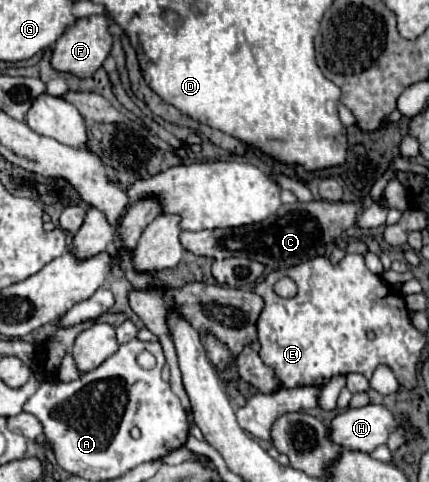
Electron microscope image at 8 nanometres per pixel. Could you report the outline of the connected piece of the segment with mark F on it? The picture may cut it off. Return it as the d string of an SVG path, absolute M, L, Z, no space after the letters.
M105 16L79 18L55 42L55 48L53 48L53 54L51 54L51 66L57 72L67 72L67 74L73 74L77 78L89 78L89 76L95 74L97 68L101 68L103 60L109 56L111 42L113 40L111 40L111 34L107 30L107 18Z

